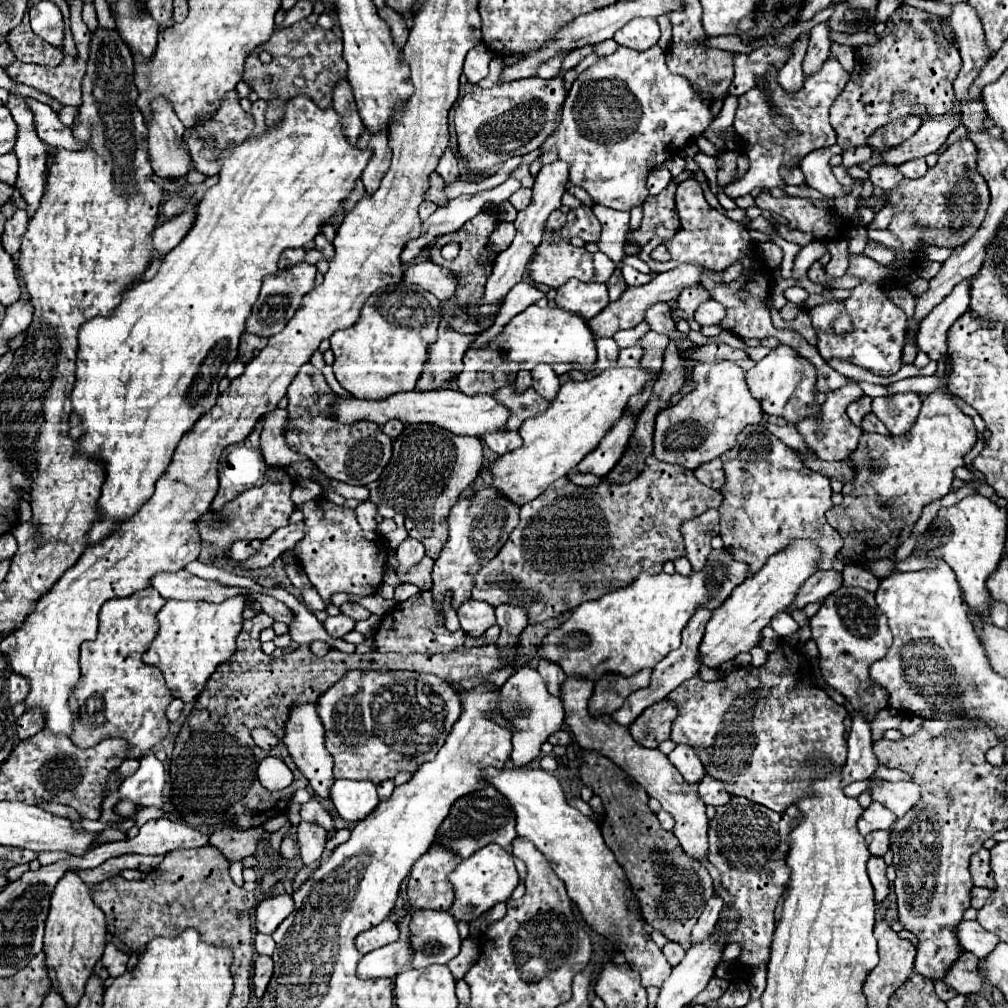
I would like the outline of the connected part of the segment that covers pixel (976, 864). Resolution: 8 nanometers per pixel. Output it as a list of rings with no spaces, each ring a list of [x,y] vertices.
[[[980,849],[978,853],[972,855],[970,873],[972,873],[972,881],[974,881],[976,887],[996,889],[994,875],[992,875],[992,869],[990,869],[990,851],[988,849]]]

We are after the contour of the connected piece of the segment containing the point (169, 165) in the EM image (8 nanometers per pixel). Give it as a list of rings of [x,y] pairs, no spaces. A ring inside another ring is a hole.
[[[166,99],[152,101],[152,119],[148,123],[148,149],[152,169],[162,179],[182,179],[192,171],[190,153],[182,149],[184,125]]]

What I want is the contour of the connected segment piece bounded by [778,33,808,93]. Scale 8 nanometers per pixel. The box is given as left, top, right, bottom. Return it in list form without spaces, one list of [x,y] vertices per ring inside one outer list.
[[[804,33],[804,37],[794,45],[794,53],[790,57],[790,61],[778,71],[778,83],[782,85],[782,89],[786,89],[788,93],[794,93],[794,89],[802,89],[802,59],[808,47],[808,33]]]

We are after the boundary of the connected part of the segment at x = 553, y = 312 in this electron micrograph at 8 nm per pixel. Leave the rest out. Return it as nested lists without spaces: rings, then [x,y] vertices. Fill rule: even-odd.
[[[532,305],[520,315],[512,317],[502,333],[490,341],[486,347],[470,347],[464,357],[464,371],[458,377],[458,391],[466,395],[486,393],[492,395],[502,385],[510,385],[516,373],[526,369],[532,371],[540,363],[580,363],[588,365],[596,361],[594,335],[588,323],[574,313],[566,313],[558,307],[538,307]]]

